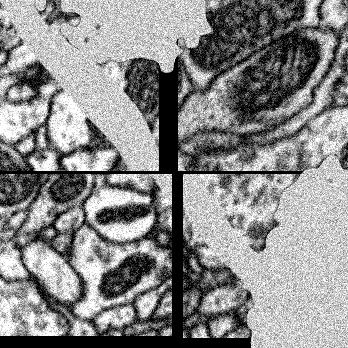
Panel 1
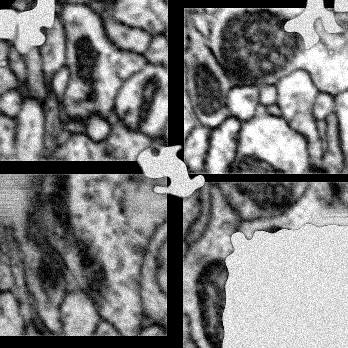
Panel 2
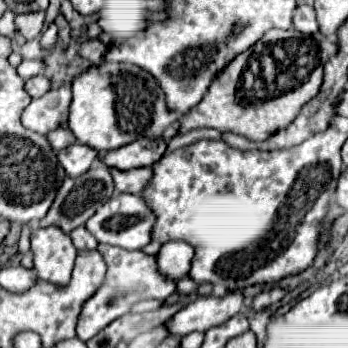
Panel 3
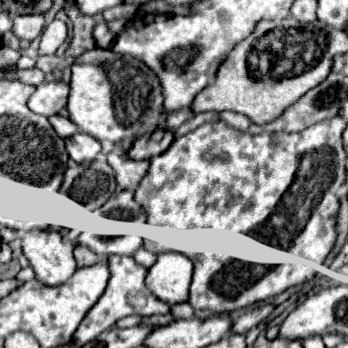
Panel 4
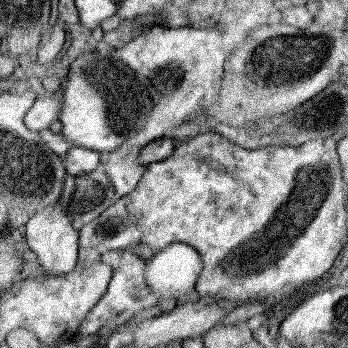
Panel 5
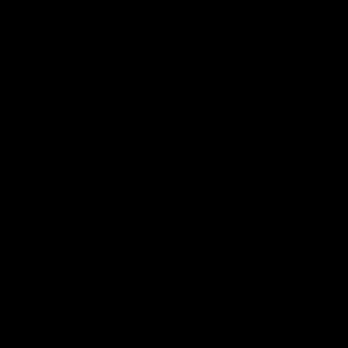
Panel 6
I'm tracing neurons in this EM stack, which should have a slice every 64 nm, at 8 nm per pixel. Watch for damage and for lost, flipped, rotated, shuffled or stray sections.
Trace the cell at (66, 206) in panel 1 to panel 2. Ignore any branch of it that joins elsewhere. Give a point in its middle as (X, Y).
(207, 86)

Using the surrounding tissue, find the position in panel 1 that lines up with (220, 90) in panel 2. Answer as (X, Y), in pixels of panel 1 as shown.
(61, 180)

